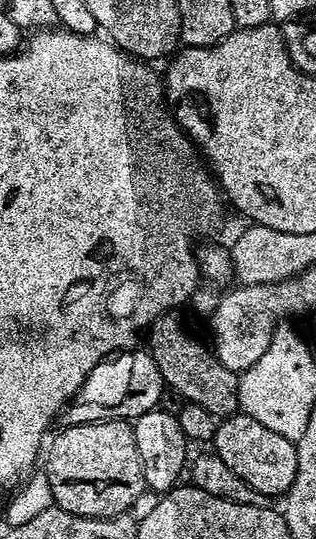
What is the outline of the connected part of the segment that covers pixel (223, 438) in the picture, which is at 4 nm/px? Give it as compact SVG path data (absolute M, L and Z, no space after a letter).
M237 412L228 415L217 425L216 433L210 442L214 447L214 453L222 460L226 460L226 468L230 468L230 472L238 472L238 476L242 476L242 480L246 480L250 484L250 488L269 496L275 496L275 494L284 496L294 484L294 476L298 472L296 443L286 440L286 436L278 436L278 432L270 432L270 428L266 428L266 424L258 424L258 420L254 420L248 414Z

